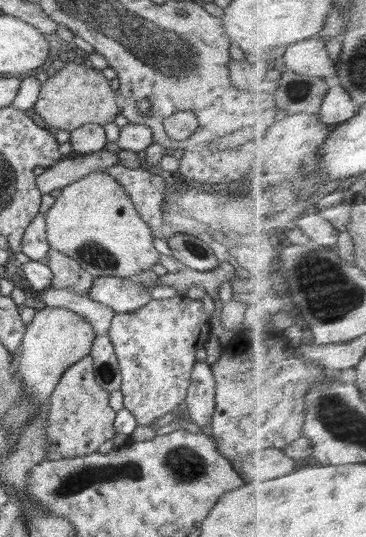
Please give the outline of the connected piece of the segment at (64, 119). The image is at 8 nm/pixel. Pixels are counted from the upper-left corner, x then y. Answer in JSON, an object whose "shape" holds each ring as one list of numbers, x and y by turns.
{"shape":[[68,61,60,71,49,73,46,83,40,86,34,109,50,128,71,132,85,123,104,126,120,114,115,101,118,92,112,90,111,82,101,71,88,66,88,62,75,64]]}

